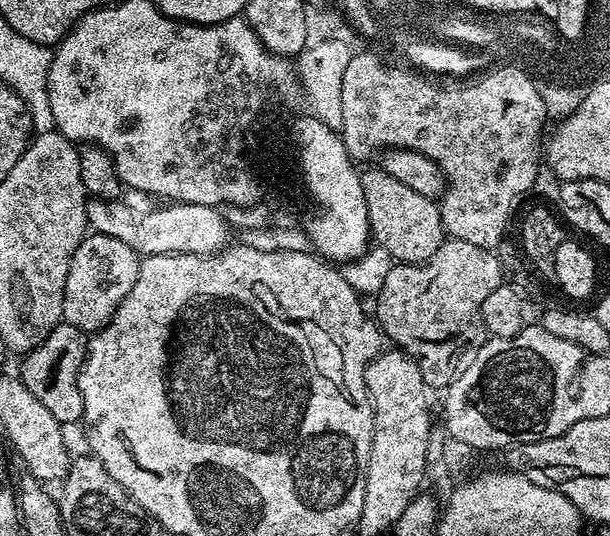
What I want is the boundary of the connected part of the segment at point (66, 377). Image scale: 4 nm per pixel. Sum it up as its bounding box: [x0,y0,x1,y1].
[20,322,87,426]

